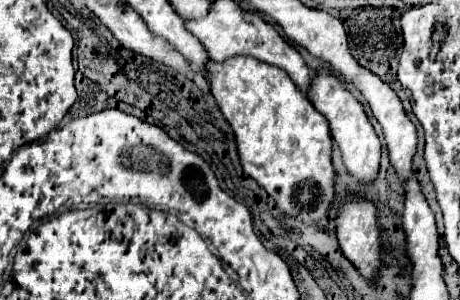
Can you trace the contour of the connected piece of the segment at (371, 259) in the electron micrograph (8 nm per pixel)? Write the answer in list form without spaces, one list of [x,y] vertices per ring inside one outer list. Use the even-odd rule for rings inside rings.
[[[352,197],[336,219],[336,233],[342,253],[364,277],[372,279],[380,267],[380,235],[374,205]]]

